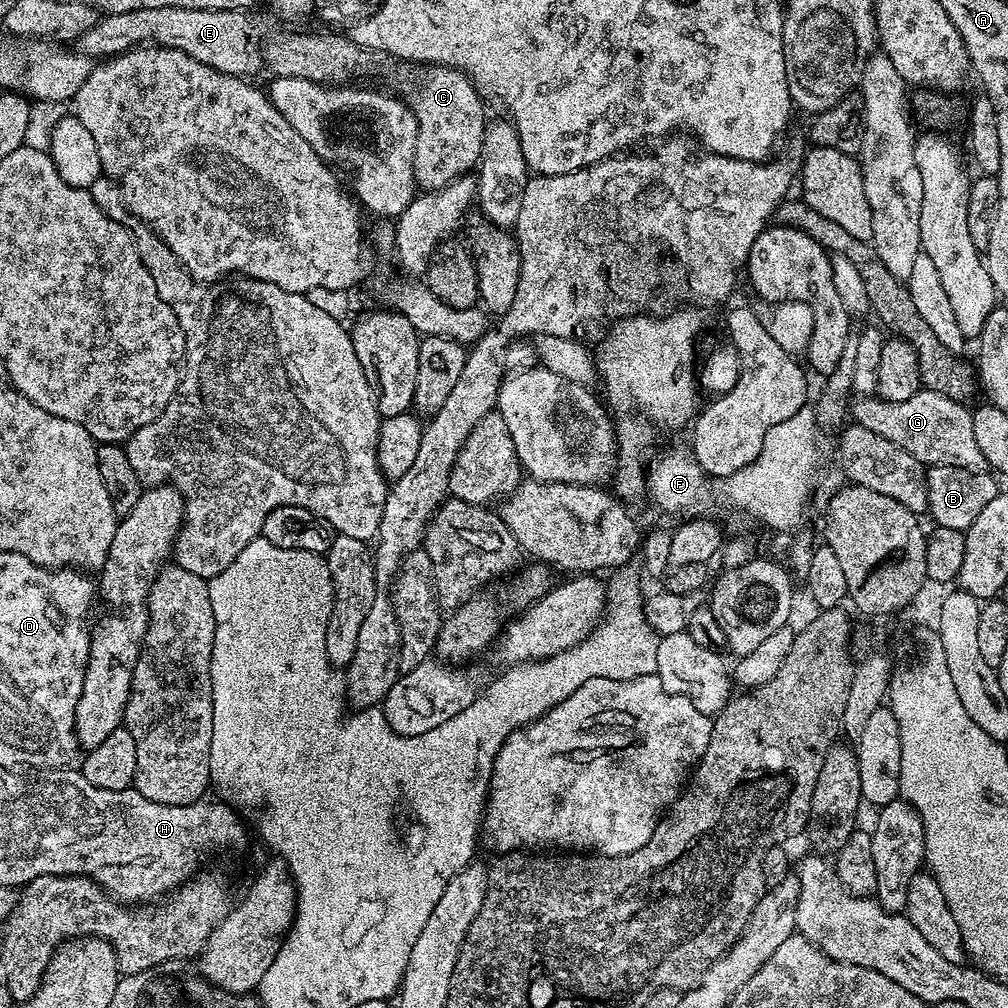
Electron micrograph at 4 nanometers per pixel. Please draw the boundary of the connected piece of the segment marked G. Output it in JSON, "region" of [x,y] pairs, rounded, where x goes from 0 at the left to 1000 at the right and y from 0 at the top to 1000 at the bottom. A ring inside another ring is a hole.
{"region":[[[914,385],[896,399],[879,399],[868,392],[854,393],[844,398],[843,413],[848,420],[859,423],[859,427],[875,431],[875,435],[905,450],[918,463],[949,462],[967,468],[981,465],[967,438],[963,406],[937,391]]]}

